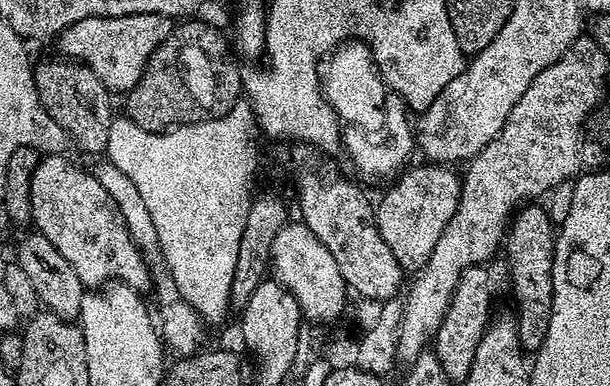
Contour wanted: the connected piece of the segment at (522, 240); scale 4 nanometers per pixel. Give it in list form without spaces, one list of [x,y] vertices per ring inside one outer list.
[[[527,204],[515,211],[507,227],[505,254],[511,265],[511,290],[515,293],[513,317],[517,324],[517,336],[524,351],[540,350],[545,344],[545,332],[549,332],[549,316],[553,316],[553,256],[555,255],[556,227],[548,211],[539,204]]]

